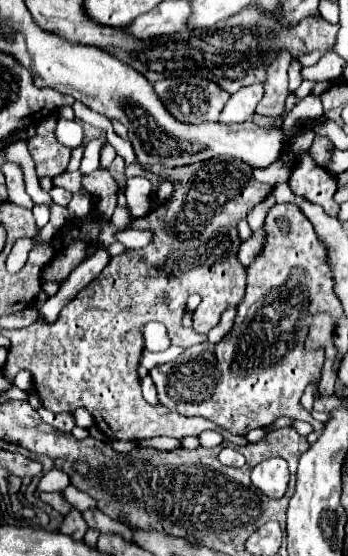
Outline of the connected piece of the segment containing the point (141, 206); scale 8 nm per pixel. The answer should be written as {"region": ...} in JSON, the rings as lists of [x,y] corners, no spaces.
{"region":[[[133,177],[127,181],[125,196],[128,208],[134,217],[142,217],[150,211],[152,185],[149,180]]]}

